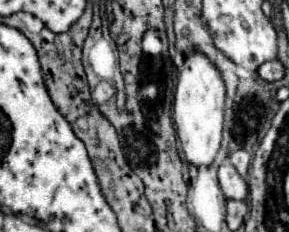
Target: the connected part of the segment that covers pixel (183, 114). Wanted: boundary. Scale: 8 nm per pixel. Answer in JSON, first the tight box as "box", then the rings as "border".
{"box":[174,53,226,167],"border":[[[192,53],[184,61],[184,69],[178,77],[176,99],[174,99],[174,125],[176,135],[182,143],[184,157],[190,165],[210,167],[222,141],[222,119],[224,119],[224,95],[226,87],[220,71],[202,53]]]}

